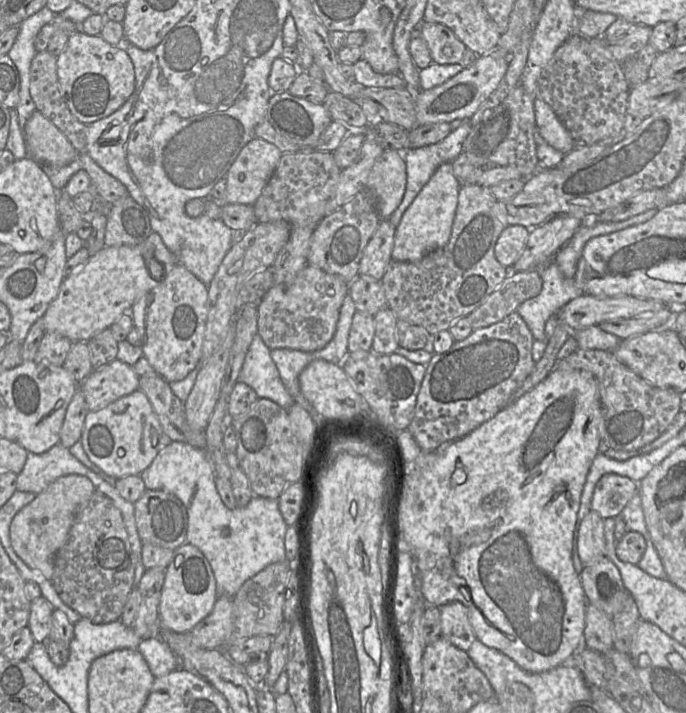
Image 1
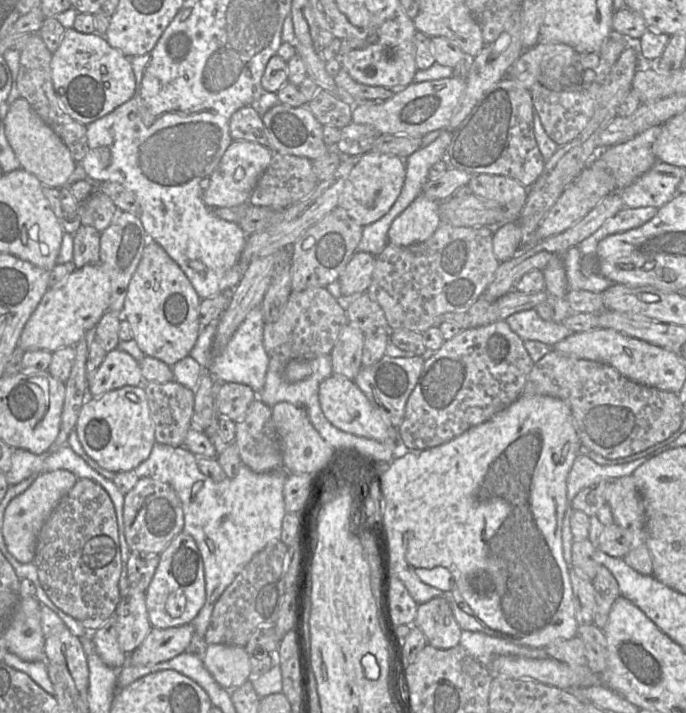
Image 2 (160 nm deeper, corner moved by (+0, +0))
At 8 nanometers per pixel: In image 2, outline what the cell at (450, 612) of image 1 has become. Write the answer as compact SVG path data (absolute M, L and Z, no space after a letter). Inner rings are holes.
M442 597L418 604L413 626L425 635L427 642L439 649L460 644L462 629L458 625L449 603Z

